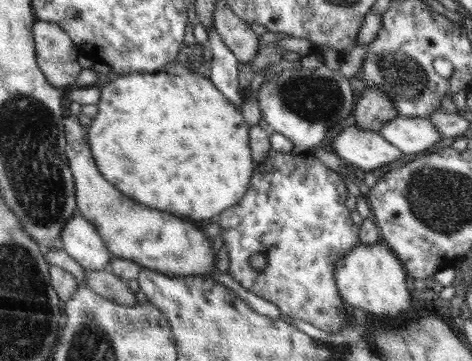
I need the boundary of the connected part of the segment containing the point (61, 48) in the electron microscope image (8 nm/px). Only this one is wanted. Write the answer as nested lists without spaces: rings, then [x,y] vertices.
[[[36,20],[32,34],[36,62],[49,84],[64,90],[76,82],[82,66],[67,32],[59,24]]]

